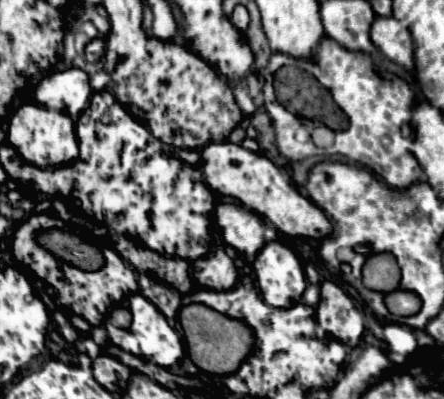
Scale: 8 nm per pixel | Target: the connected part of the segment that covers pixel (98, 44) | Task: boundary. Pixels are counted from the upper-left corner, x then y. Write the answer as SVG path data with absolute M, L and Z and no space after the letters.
M92 39L84 47L84 59L88 63L98 63L104 57L104 39Z

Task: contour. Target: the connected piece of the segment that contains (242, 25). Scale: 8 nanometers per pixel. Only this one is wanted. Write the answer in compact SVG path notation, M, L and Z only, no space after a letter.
M236 5L234 13L230 15L230 21L234 23L234 27L238 27L240 31L246 31L248 23L250 23L250 15L248 15L248 9L244 5Z

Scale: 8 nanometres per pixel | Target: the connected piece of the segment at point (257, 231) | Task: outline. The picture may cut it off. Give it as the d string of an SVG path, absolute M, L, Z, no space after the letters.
M220 203L214 213L226 245L244 255L256 255L264 247L264 225L256 213L234 203Z

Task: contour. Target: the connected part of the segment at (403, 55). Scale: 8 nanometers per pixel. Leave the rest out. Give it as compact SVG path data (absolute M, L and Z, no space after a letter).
M374 17L374 27L370 27L370 39L372 43L392 61L396 61L402 67L412 67L412 55L414 45L410 31L398 23L398 19L390 17Z

